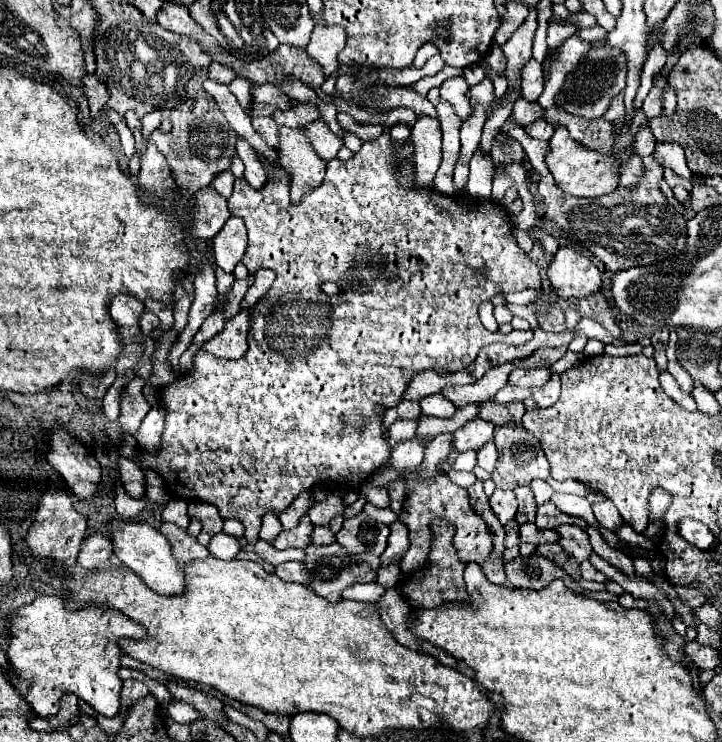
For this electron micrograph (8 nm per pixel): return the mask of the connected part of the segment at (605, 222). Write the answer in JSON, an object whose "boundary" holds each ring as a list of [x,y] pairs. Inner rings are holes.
{"boundary":[[[510,118],[502,126],[514,136],[524,152],[532,170],[540,176],[538,182],[538,196],[546,206],[546,218],[558,224],[572,242],[584,246],[586,254],[602,262],[610,272],[634,268],[634,266],[648,266],[662,262],[664,258],[678,256],[686,250],[686,218],[680,214],[660,192],[658,182],[663,179],[664,168],[654,160],[654,156],[646,156],[644,160],[644,180],[634,188],[618,188],[610,194],[598,198],[574,198],[560,192],[548,172],[546,154],[550,152],[550,144],[544,140],[530,138],[524,128],[518,128]]]}

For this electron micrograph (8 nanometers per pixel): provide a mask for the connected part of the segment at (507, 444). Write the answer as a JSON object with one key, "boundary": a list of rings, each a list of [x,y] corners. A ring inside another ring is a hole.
{"boundary":[[[522,426],[498,428],[496,448],[496,474],[508,474],[508,478],[492,478],[496,488],[514,490],[518,486],[530,484],[534,478],[548,478],[548,460],[542,456],[542,448],[538,448],[534,436],[530,436],[530,432],[522,432]]]}

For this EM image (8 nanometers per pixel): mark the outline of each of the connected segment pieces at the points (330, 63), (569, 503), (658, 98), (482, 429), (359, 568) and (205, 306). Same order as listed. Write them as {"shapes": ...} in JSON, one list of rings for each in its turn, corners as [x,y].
{"shapes":[[[[316,26],[310,38],[310,44],[306,46],[308,56],[322,66],[324,76],[336,72],[338,68],[338,52],[346,44],[346,32],[342,26]]],[[[554,494],[552,502],[558,506],[558,510],[570,514],[570,516],[578,516],[582,520],[586,520],[588,524],[594,524],[600,528],[600,532],[604,532],[604,528],[596,522],[594,514],[592,514],[592,506],[586,498],[580,496],[572,496],[572,494]]],[[[662,74],[654,76],[654,84],[650,94],[644,98],[644,112],[648,114],[648,118],[660,116],[662,114],[662,98],[664,98],[664,90],[666,90],[666,78],[662,78]]],[[[474,418],[470,422],[466,422],[462,428],[458,428],[452,434],[452,450],[462,454],[462,452],[470,452],[470,450],[480,450],[486,442],[490,442],[494,438],[494,424],[482,420],[482,418]]],[[[330,544],[330,546],[308,546],[306,548],[306,560],[304,560],[306,568],[310,568],[310,574],[314,576],[312,580],[312,590],[330,600],[330,602],[338,602],[340,594],[356,584],[356,582],[372,582],[376,578],[376,572],[382,564],[380,556],[374,556],[370,552],[366,554],[348,554],[340,544]]],[[[204,262],[204,266],[200,268],[200,274],[194,278],[194,302],[192,302],[188,326],[180,334],[172,352],[168,354],[170,364],[174,366],[174,372],[178,372],[178,358],[190,346],[190,342],[194,340],[194,334],[198,332],[202,322],[216,310],[216,306],[218,306],[218,290],[216,290],[214,268],[210,268],[210,264]]]]}

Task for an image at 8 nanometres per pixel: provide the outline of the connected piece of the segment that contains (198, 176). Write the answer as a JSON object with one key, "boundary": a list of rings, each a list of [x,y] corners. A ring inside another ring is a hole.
{"boundary":[[[196,70],[196,76],[186,84],[188,100],[172,110],[170,122],[172,130],[170,134],[162,134],[160,130],[154,130],[150,140],[156,144],[156,148],[166,156],[168,166],[172,170],[174,180],[188,192],[196,194],[200,188],[210,186],[216,174],[228,170],[232,166],[232,158],[236,158],[236,142],[240,136],[230,128],[222,112],[216,108],[216,104],[210,100],[210,94],[206,94],[200,84],[204,84],[208,70]]]}

